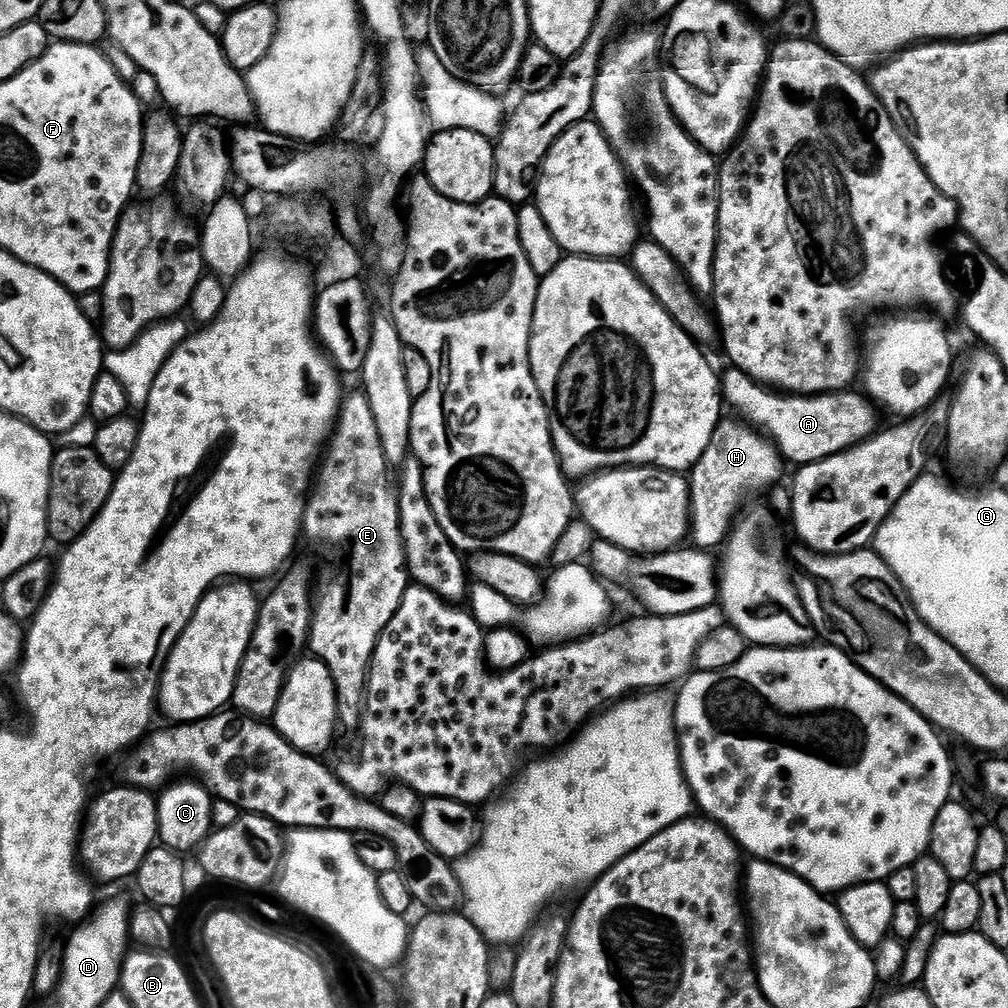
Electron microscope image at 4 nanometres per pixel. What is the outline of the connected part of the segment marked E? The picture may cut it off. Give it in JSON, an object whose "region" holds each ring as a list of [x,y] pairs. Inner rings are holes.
{"region":[[[356,390],[343,397],[336,423],[333,427],[331,437],[323,449],[322,459],[318,464],[318,471],[314,476],[314,483],[310,489],[308,504],[304,507],[304,523],[302,525],[302,536],[306,541],[312,543],[314,551],[320,555],[324,565],[320,568],[320,581],[314,584],[314,603],[312,606],[312,625],[310,631],[310,652],[315,659],[323,662],[330,670],[336,687],[336,718],[341,725],[344,724],[352,730],[359,729],[360,722],[364,718],[366,707],[366,689],[368,687],[368,670],[372,666],[372,655],[376,653],[376,644],[380,635],[386,630],[390,618],[398,610],[406,590],[410,587],[410,573],[408,570],[408,551],[404,548],[404,532],[400,529],[400,498],[397,485],[394,483],[394,472],[390,467],[382,446],[382,438],[378,432],[378,422],[374,420],[374,410],[370,408],[368,397],[363,391]]]}

